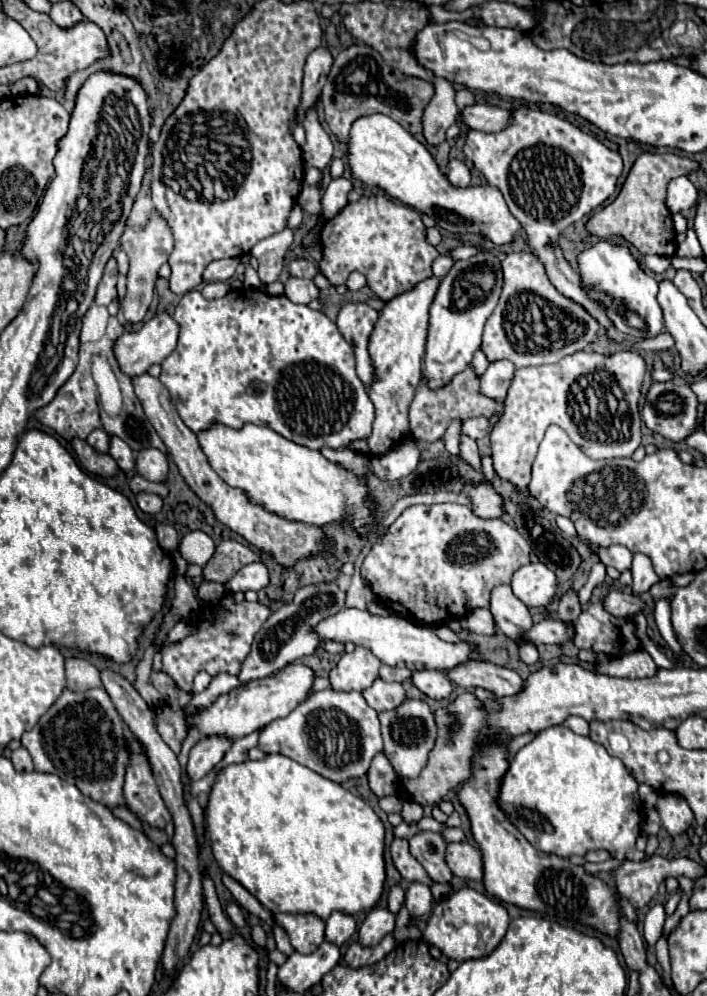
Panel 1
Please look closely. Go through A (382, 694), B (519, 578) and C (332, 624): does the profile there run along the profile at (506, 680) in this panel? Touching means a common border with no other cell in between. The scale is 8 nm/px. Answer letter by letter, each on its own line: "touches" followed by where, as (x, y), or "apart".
A: apart
B: apart
C: touches (461, 663)

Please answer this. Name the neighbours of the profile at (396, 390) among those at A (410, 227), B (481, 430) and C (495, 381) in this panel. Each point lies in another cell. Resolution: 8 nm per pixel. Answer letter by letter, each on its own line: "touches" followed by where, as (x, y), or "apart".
A: touches (408, 290)
B: apart
C: apart

